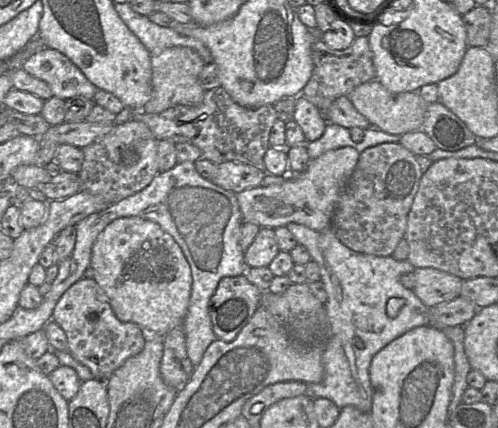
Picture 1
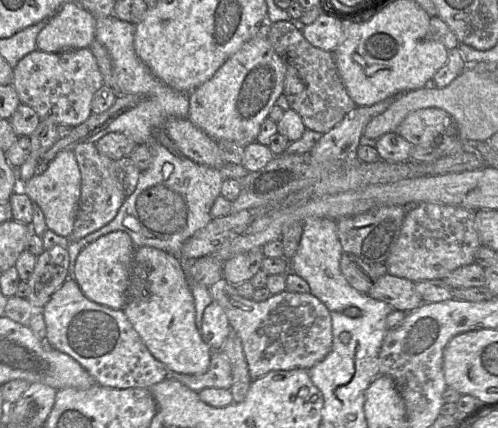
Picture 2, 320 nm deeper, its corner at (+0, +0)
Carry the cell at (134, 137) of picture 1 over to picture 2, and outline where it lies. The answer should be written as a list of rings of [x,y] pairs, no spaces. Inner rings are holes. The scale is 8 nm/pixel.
[[[83,141],[75,147],[74,154],[81,173],[81,195],[69,241],[80,240],[111,222],[126,198],[115,174],[115,160],[101,154],[96,143]]]

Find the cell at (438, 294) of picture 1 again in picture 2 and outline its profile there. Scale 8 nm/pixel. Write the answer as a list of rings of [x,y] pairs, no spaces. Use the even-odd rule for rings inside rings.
[[[390,274],[380,276],[367,294],[388,303],[393,310],[406,313],[417,309],[423,303],[415,289],[415,282]]]

